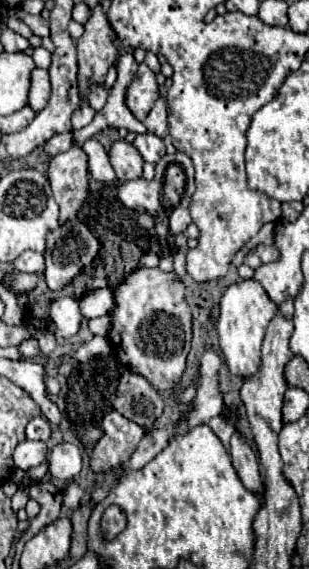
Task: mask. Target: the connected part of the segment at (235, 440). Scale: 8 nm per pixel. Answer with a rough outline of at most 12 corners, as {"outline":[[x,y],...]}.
{"outline":[[231,438],[229,454],[243,486],[263,492],[259,460],[245,438]]}

